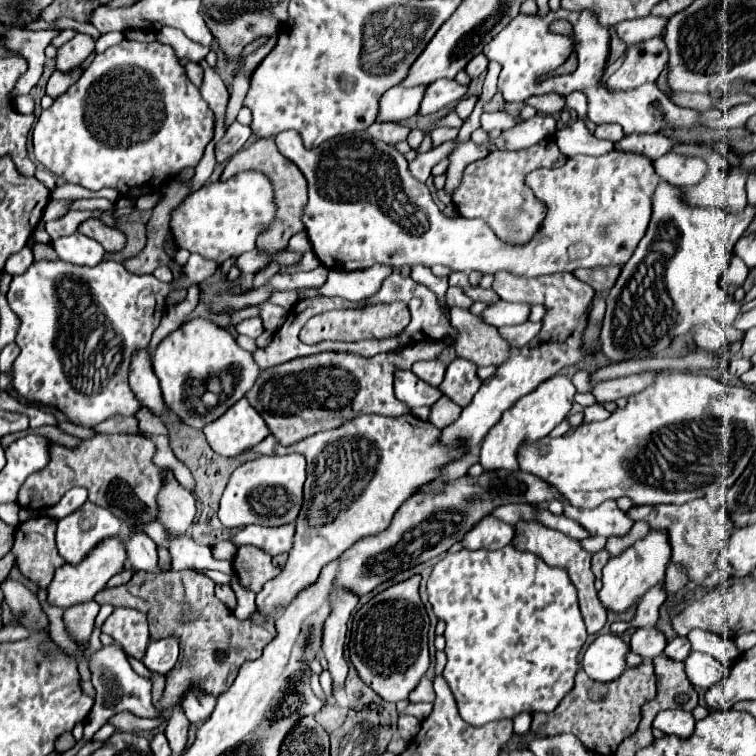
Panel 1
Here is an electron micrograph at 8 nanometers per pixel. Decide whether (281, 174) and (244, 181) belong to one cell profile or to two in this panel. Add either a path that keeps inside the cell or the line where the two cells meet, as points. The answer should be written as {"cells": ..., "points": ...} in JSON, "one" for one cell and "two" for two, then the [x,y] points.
{"cells":"two","points":[[221,179],[227,180],[238,172],[246,170],[265,172],[270,177],[270,180],[273,180],[274,196],[278,205],[277,216]]}

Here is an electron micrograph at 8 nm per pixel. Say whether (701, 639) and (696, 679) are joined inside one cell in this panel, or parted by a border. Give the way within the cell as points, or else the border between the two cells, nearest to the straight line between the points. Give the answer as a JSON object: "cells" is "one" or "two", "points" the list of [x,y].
{"cells":"two","points":[[692,651],[710,654],[710,656],[713,656],[714,658],[716,658],[716,660],[728,664]]}

